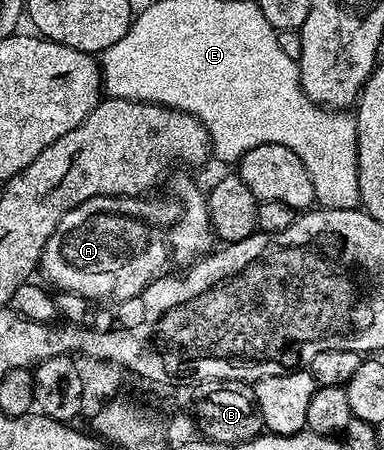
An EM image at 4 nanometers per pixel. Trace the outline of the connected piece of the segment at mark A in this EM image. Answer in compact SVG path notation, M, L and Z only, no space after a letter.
M143 195L94 197L70 209L57 223L53 235L49 235L39 256L37 269L40 274L43 272L42 280L48 286L56 285L56 290L76 293L91 303L102 297L115 296L116 302L138 297L146 285L164 272L163 264L167 257L169 261L169 241L165 234L178 221L181 212L176 202L175 206L171 201L146 201L147 199Z

